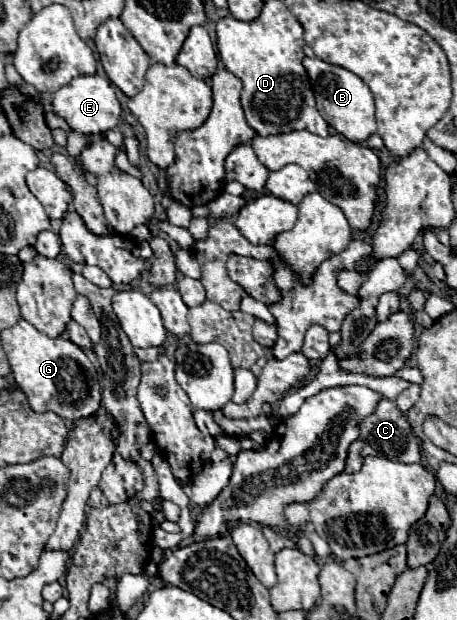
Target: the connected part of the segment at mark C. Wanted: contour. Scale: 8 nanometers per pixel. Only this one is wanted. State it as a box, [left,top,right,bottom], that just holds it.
[360,400,420,464]

